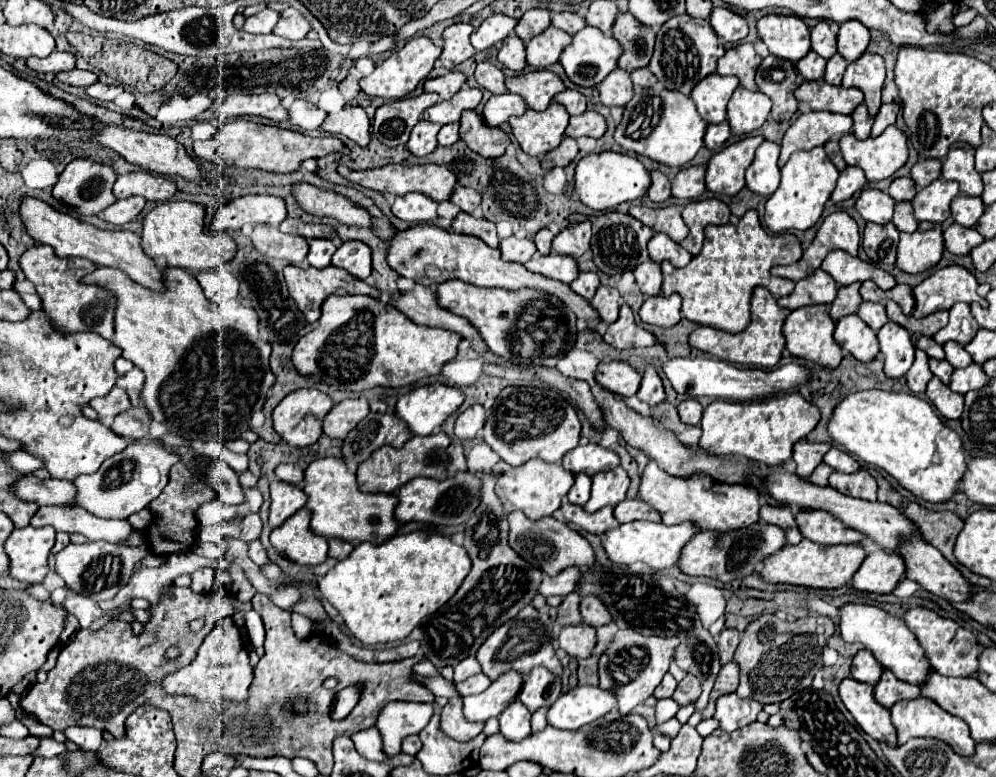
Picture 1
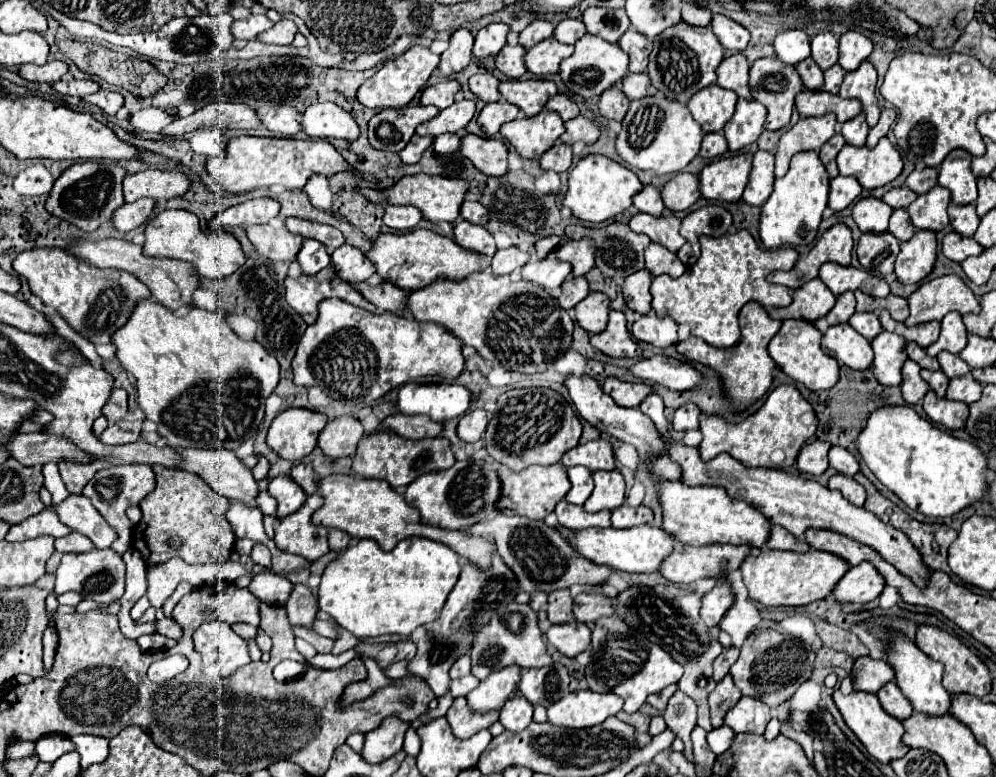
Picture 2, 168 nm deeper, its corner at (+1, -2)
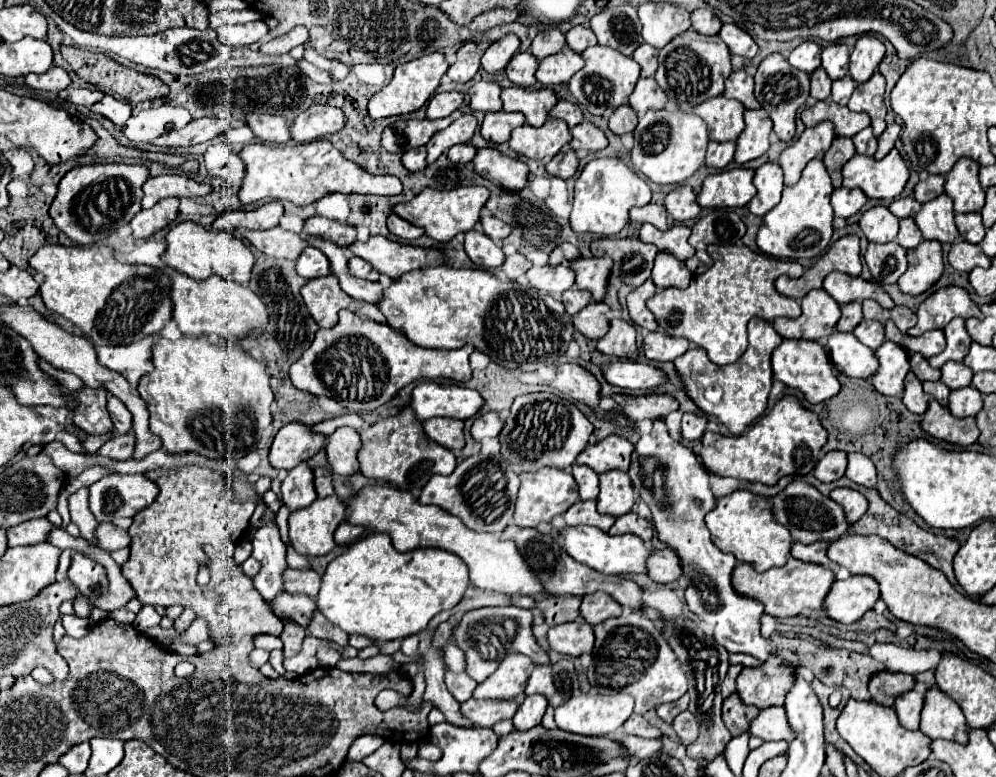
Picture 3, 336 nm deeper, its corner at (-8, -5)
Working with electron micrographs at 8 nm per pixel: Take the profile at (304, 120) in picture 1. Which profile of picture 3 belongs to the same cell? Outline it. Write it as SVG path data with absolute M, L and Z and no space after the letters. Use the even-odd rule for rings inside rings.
M250 113L246 123L252 127L254 135L266 143L288 143L290 141L290 125L286 123L284 117Z

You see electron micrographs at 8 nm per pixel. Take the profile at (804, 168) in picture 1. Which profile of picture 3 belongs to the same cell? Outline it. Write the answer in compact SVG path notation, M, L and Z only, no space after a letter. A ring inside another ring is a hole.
M812 159L806 165L800 181L796 185L784 187L782 201L764 215L764 223L756 237L760 251L764 251L770 257L792 259L792 261L812 259L822 255L832 239L832 219L834 219L830 205L832 191L834 187L824 167L824 161Z

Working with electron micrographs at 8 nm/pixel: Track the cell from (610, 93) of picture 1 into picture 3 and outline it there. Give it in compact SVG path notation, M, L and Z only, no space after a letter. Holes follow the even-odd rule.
M622 105L620 109L614 109L612 117L610 117L610 131L616 135L622 133L630 133L634 131L638 125L638 115L630 105Z

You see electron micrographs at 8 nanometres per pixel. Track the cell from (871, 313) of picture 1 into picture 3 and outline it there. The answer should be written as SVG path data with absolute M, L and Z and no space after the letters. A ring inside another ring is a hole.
M864 319L852 333L854 333L864 345L868 345L870 349L878 349L878 347L886 341L884 325L882 325L880 321L868 321L868 319Z

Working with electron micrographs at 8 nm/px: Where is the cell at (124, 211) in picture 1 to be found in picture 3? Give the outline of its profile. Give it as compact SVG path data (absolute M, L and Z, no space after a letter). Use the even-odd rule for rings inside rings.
M162 199L150 209L142 209L132 221L132 235L136 239L146 239L152 233L164 229L170 221L174 221L178 215L178 199Z

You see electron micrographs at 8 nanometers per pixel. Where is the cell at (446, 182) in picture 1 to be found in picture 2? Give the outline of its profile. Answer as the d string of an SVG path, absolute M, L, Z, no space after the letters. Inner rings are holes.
M417 174L417 176L405 176L401 178L393 188L389 190L371 190L371 188L361 188L359 192L369 200L369 202L387 202L387 204L397 204L397 206L415 206L421 210L423 218L439 224L439 222L455 222L459 216L459 208L465 200L465 192L469 190L469 184L465 180L451 180L451 178L441 178L441 176L427 176L427 174Z

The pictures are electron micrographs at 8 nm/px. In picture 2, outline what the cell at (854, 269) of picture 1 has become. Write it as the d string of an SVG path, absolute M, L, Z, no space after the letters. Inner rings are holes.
M823 264L819 268L819 278L821 282L835 294L843 294L847 290L855 292L861 290L869 296L875 298L885 298L889 294L889 286L883 278L877 278L873 274L869 274L867 270L859 270L853 266L837 266L837 264Z

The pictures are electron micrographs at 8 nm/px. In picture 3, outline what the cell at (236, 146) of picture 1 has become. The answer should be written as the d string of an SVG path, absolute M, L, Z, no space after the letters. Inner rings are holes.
M316 139L300 145L270 147L264 143L246 145L240 151L246 165L246 173L240 185L240 201L244 205L258 199L270 197L280 201L290 201L294 205L310 205L324 197L326 193L370 193L370 195L398 195L402 193L402 183L394 175L370 175L356 163L348 161L330 141Z

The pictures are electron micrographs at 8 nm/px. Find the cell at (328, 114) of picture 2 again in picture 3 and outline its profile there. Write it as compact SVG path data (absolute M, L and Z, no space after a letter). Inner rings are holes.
M312 105L296 117L296 121L290 127L290 133L296 143L308 143L332 135L344 129L344 125L346 115L342 109L332 105Z

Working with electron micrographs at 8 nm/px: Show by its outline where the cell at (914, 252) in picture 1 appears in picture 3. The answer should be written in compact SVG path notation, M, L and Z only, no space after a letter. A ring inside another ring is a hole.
M922 241L908 251L908 269L898 279L898 287L910 295L924 293L940 279L942 269L942 245L938 241Z

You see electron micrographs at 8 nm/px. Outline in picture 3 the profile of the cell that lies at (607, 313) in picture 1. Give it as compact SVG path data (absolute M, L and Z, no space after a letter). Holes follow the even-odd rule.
M592 301L590 305L586 305L580 313L576 313L572 317L572 323L574 327L586 335L588 339L602 339L608 329L610 329L610 321L608 321L608 313L610 313L610 307L602 301Z

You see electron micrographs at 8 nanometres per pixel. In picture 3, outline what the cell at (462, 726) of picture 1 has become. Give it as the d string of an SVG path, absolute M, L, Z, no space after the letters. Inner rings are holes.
M468 699L460 705L462 715L472 721L474 727L492 727L498 721L512 719L518 709L516 701L476 701Z

